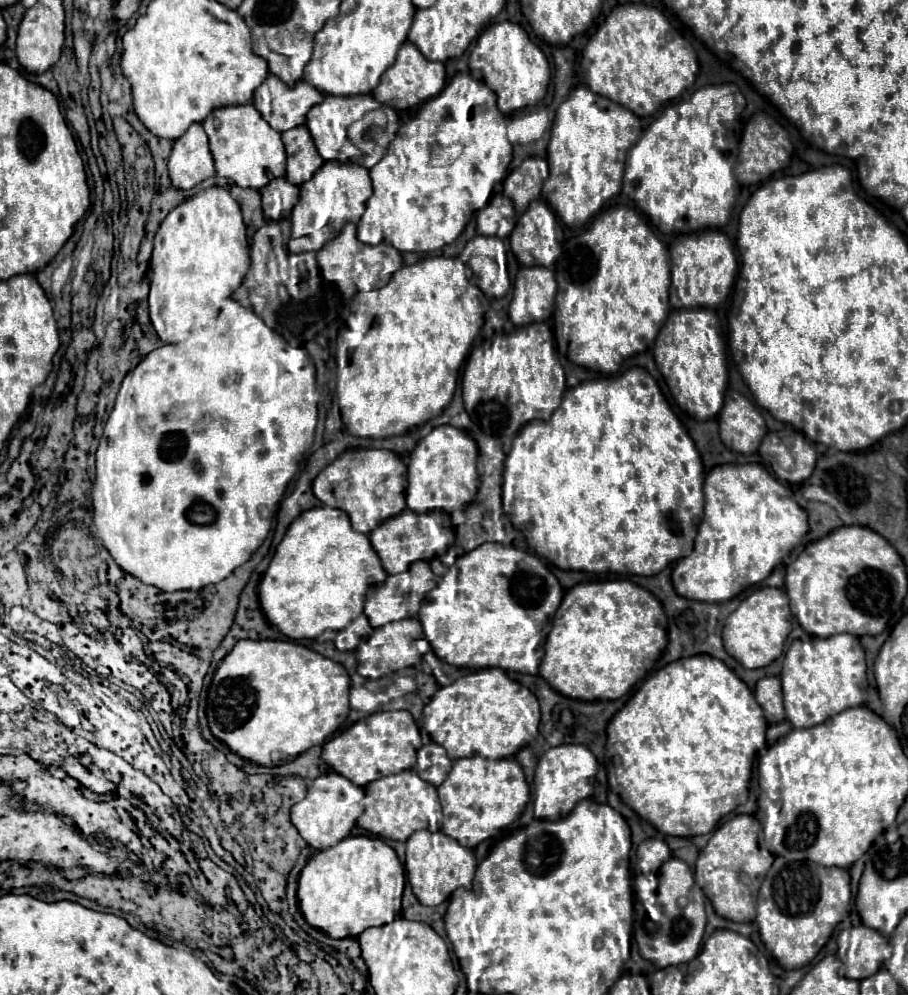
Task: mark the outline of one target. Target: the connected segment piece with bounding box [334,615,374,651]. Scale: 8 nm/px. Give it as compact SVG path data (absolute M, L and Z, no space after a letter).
M360 615L358 619L354 619L346 629L342 629L342 631L336 635L334 643L336 643L336 647L338 647L340 651L354 651L354 649L356 649L364 639L368 639L372 633L374 633L374 629L370 627L366 615Z

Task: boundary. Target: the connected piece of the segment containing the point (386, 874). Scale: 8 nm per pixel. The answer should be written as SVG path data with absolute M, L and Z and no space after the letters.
M346 837L338 845L310 857L298 879L298 907L312 927L322 929L332 939L358 937L368 927L380 927L396 919L396 915L401 912L405 884L403 864L394 849L388 847L382 839Z

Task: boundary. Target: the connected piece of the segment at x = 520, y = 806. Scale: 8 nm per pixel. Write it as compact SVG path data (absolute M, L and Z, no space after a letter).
M476 755L454 761L446 781L438 787L438 797L444 813L442 833L456 839L462 847L474 849L478 843L494 837L498 829L508 827L522 815L530 799L530 789L516 759L494 761Z

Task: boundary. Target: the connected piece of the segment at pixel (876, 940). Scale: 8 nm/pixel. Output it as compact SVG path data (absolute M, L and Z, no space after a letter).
M860 925L850 931L850 947L846 957L846 977L848 979L866 979L874 975L884 961L882 945L888 943L886 937L882 937L878 931Z

